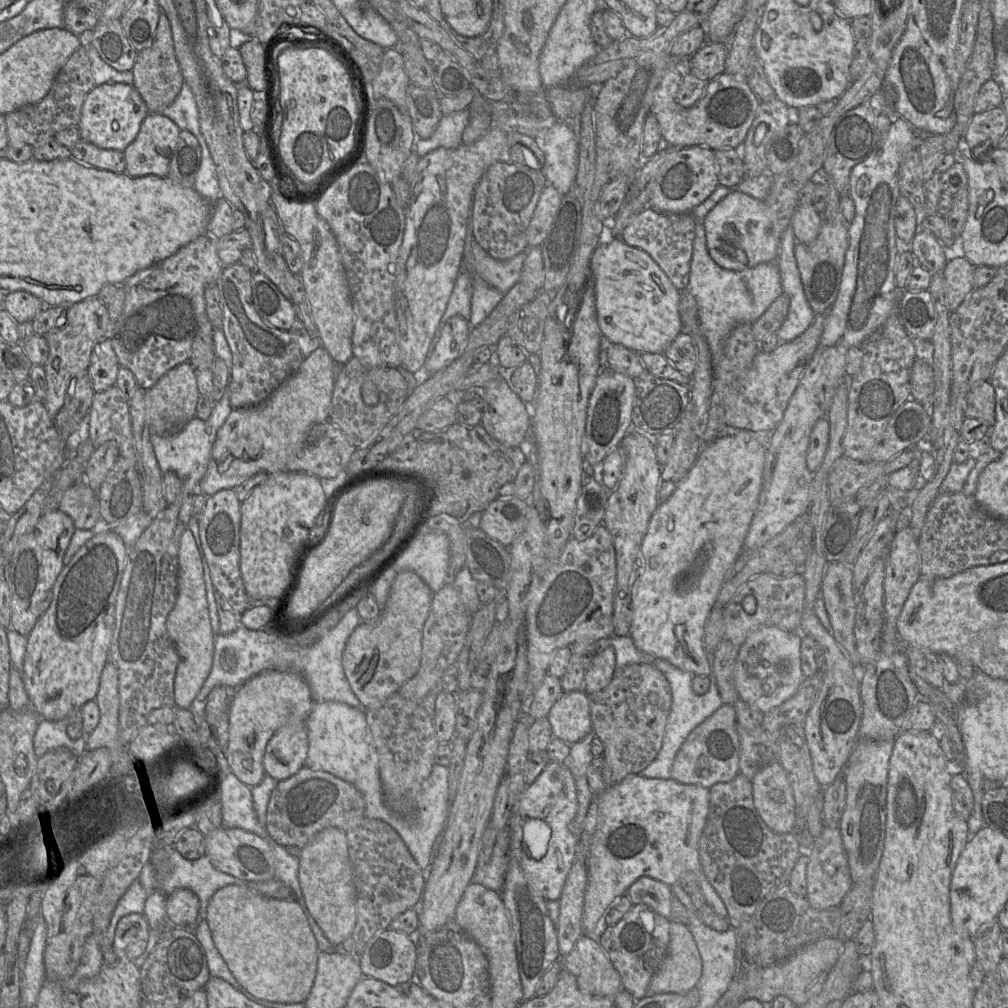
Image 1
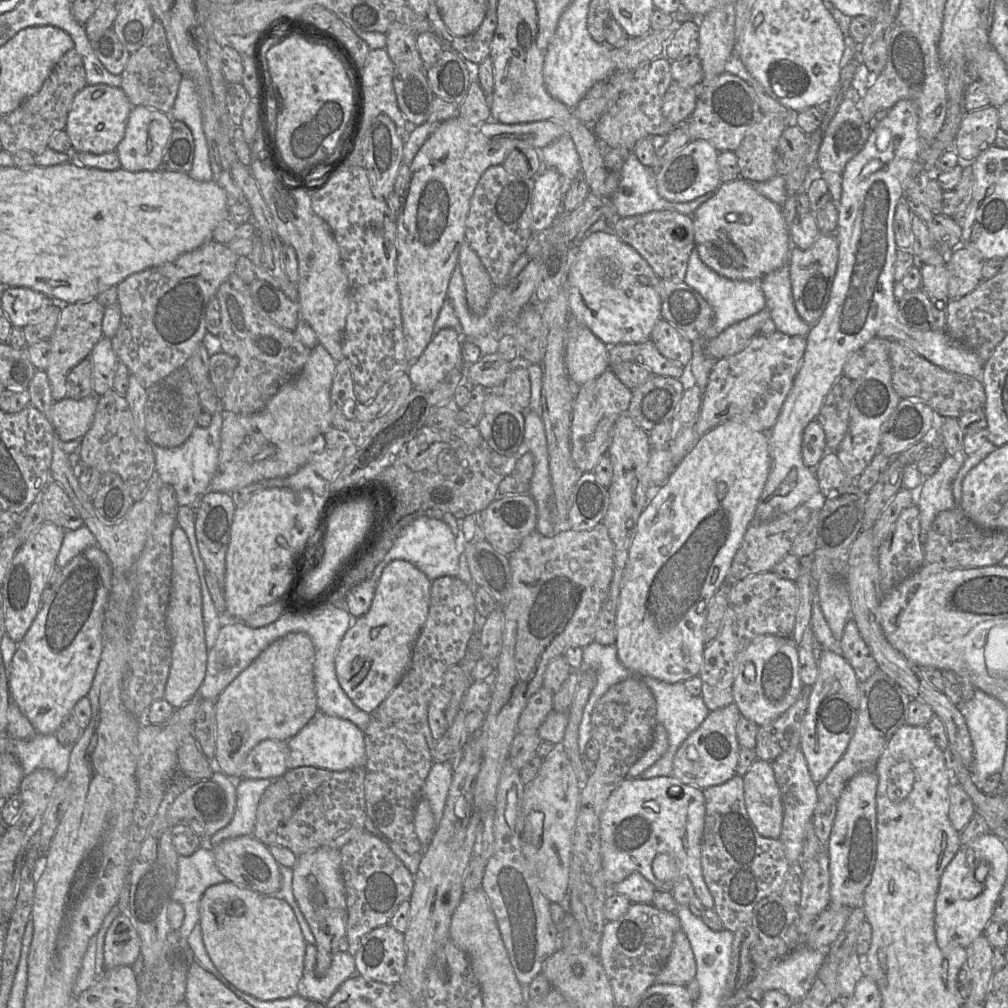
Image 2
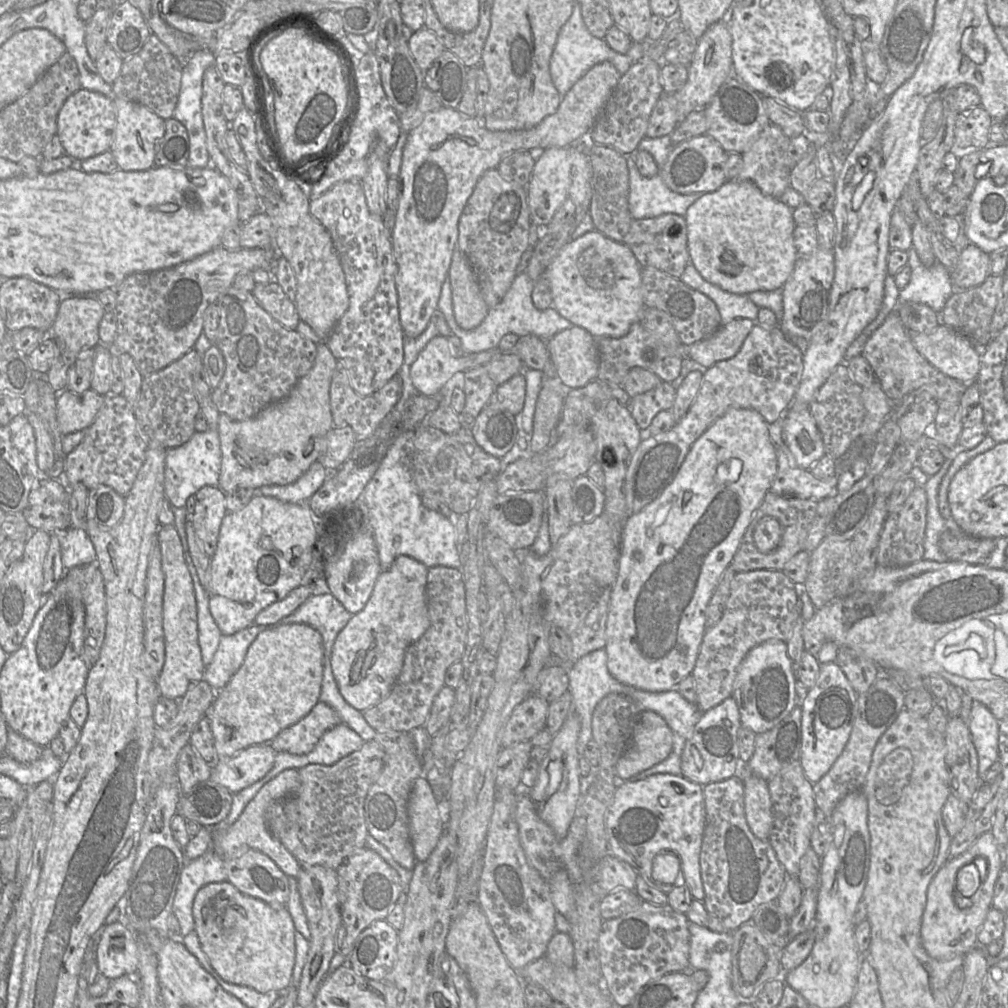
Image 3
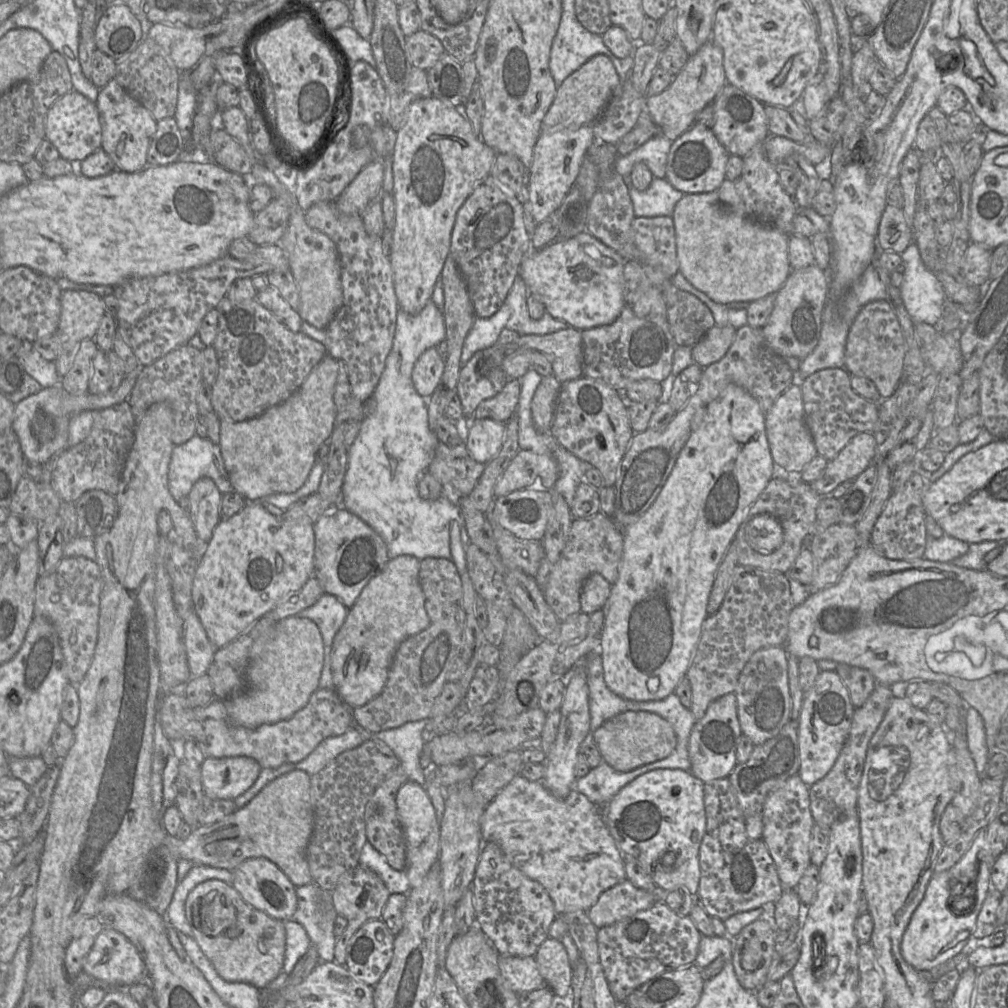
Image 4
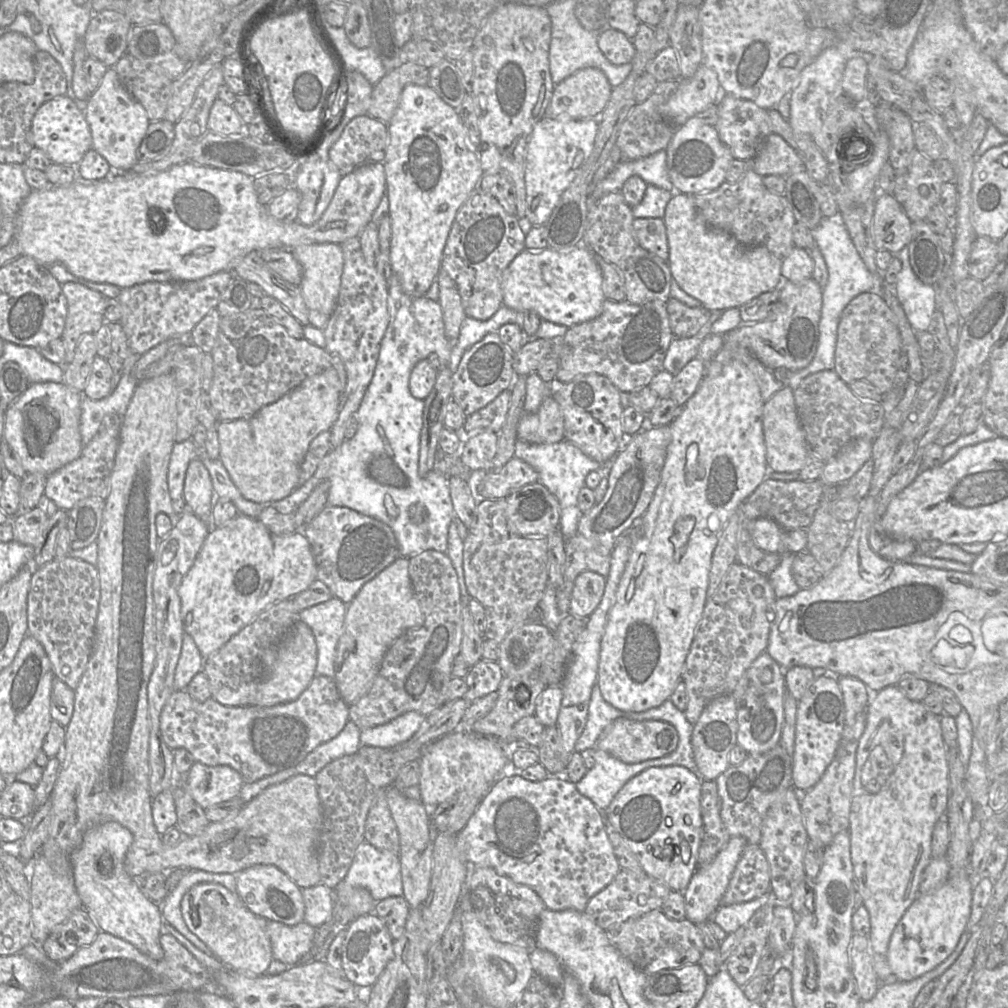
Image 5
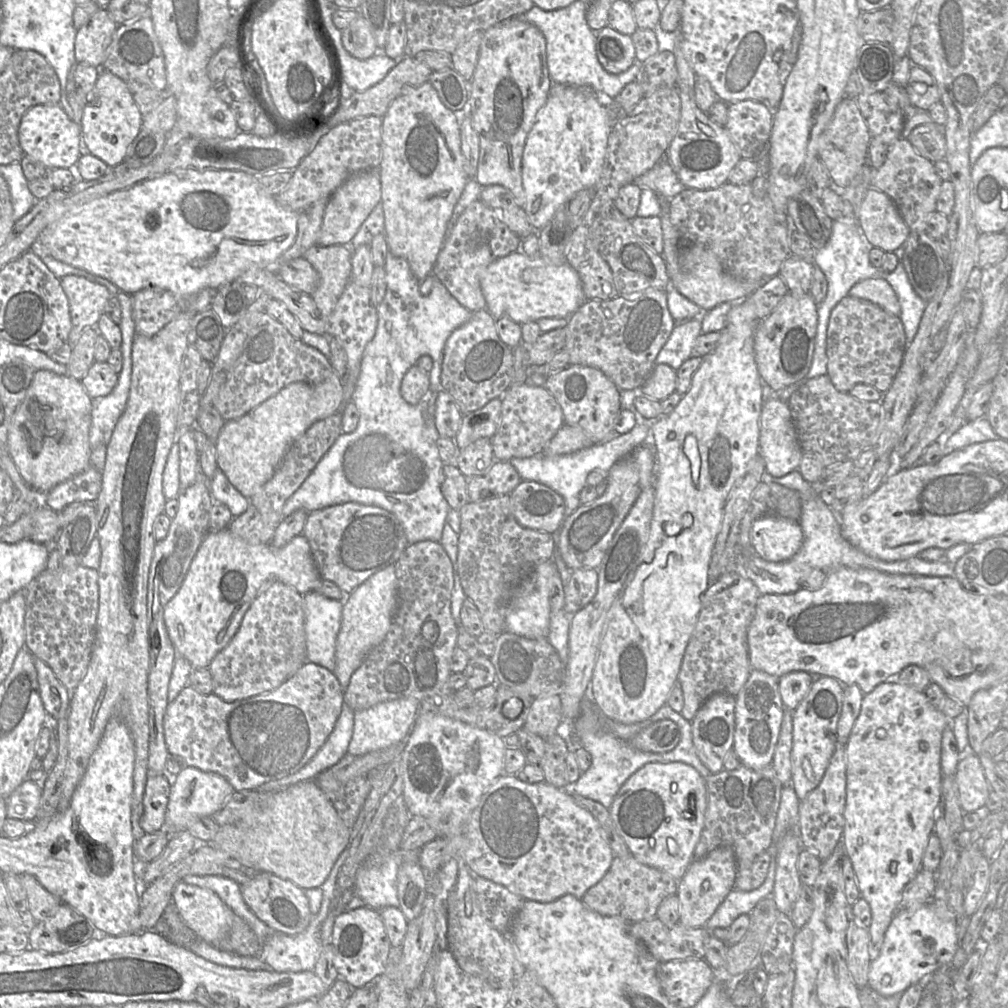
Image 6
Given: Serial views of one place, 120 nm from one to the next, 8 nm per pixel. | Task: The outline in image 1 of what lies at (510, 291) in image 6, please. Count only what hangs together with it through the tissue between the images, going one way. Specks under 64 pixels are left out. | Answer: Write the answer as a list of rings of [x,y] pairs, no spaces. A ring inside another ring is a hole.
[[[613,237],[597,246],[590,260],[590,271],[595,285],[597,322],[603,340],[621,344],[637,353],[664,353],[682,330],[678,312],[679,290],[651,256],[626,244],[621,237]]]

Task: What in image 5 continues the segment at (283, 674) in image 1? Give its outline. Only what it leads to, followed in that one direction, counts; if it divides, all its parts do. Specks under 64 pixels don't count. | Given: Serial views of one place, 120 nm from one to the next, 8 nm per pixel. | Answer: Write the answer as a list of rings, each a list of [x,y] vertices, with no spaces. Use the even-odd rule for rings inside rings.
[[[302,620],[295,621],[276,646],[276,659],[259,685],[255,706],[271,707],[296,700],[316,675],[317,645],[311,628]]]

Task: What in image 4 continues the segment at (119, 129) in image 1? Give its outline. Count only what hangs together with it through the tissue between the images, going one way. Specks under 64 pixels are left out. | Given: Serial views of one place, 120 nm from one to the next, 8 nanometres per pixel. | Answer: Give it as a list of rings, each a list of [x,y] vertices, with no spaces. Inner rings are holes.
[[[72,90],[59,98],[49,109],[45,122],[45,139],[58,150],[65,160],[82,162],[101,148],[102,127],[96,103]]]

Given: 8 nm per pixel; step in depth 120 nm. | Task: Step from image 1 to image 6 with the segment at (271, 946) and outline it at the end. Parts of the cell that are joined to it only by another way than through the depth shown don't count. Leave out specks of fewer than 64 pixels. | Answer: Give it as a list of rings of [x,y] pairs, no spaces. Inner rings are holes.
[[[180,881],[172,901],[200,940],[215,946],[227,939],[235,913],[213,891]]]

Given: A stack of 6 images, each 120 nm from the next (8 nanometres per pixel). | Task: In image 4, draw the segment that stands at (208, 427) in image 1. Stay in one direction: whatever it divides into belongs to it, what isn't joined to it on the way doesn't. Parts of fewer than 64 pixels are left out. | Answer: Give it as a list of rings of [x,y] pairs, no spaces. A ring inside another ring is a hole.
[[[195,434],[187,442],[174,445],[172,451],[168,468],[168,489],[175,501],[177,502],[183,496],[187,496],[193,484],[201,477],[211,478],[222,494],[234,491],[225,470],[220,445],[212,443],[208,438],[201,438]]]

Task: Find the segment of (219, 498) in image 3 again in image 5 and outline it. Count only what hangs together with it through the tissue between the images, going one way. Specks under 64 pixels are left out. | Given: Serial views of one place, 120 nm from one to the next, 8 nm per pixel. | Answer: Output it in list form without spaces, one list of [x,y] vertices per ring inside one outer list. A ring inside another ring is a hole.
[[[193,459],[186,471],[183,498],[192,512],[205,522],[211,520],[213,486],[203,462]]]

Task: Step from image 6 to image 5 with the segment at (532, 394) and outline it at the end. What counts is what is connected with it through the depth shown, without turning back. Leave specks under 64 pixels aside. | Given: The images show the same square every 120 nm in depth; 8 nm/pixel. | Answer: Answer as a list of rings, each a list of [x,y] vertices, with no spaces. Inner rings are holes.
[[[546,396],[537,412],[523,413],[517,425],[517,440],[550,444],[564,440],[564,420],[558,403]]]

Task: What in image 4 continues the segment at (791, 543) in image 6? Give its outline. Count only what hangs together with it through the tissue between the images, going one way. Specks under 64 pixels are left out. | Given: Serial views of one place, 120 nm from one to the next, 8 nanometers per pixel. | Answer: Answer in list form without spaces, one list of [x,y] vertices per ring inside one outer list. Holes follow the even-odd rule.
[[[758,514],[746,524],[747,540],[762,554],[772,553],[783,542],[783,528],[772,515]]]

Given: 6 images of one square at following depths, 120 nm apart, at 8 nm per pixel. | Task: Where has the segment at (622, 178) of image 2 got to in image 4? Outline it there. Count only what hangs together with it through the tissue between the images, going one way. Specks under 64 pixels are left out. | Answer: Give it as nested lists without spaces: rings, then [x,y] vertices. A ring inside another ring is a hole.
[[[630,177],[624,178],[632,200],[634,215],[642,217],[672,217],[678,201],[685,195],[674,188],[666,178],[653,178],[650,186],[644,190],[637,190]]]

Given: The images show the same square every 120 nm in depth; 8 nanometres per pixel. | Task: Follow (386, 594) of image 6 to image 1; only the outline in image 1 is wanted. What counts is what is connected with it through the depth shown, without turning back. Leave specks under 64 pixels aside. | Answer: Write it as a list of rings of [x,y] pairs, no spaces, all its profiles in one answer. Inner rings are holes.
[[[402,571],[394,579],[379,616],[371,621],[362,621],[348,638],[342,657],[343,669],[351,690],[364,709],[381,705],[418,672],[423,628],[430,611],[432,596],[432,590],[420,576],[413,571]]]

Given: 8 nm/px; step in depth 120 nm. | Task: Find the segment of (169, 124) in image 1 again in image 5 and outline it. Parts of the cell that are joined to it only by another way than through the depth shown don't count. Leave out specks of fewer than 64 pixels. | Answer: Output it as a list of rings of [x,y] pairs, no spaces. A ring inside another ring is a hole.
[[[108,67],[99,87],[89,97],[85,119],[92,135],[92,149],[105,158],[116,173],[129,172],[138,162],[137,150],[151,121],[144,107],[123,86],[113,67]]]

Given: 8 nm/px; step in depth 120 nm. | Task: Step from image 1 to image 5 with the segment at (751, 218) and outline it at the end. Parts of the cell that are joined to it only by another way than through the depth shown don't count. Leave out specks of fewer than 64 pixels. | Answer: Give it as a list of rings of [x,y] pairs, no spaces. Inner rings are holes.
[[[674,193],[666,206],[664,223],[672,278],[709,311],[740,307],[758,295],[779,289],[782,260],[764,246],[748,247],[731,234],[710,227],[698,214],[692,195]]]

